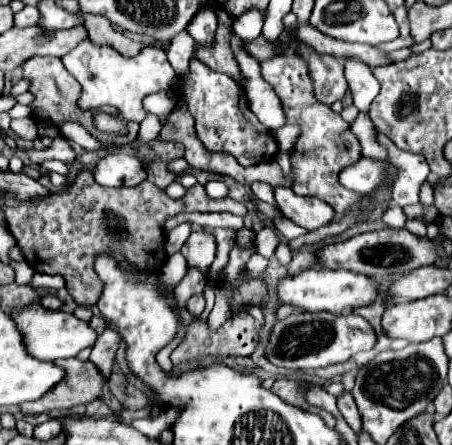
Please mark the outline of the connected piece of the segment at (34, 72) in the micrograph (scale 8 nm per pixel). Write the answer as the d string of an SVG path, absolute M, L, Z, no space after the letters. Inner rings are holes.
M56 56L30 58L30 60L24 62L22 72L24 72L24 78L30 80L30 88L28 90L34 94L34 104L32 106L36 110L40 122L58 126L60 122L74 120L74 122L80 122L98 140L102 140L102 142L116 142L120 146L130 144L130 142L136 140L136 134L138 134L138 124L136 122L128 122L126 124L126 134L110 134L110 132L102 132L102 130L98 130L94 126L92 112L80 112L80 108L76 108L76 96L80 96L80 84L76 84L76 78L72 78L72 74L64 68L60 58L56 58Z

